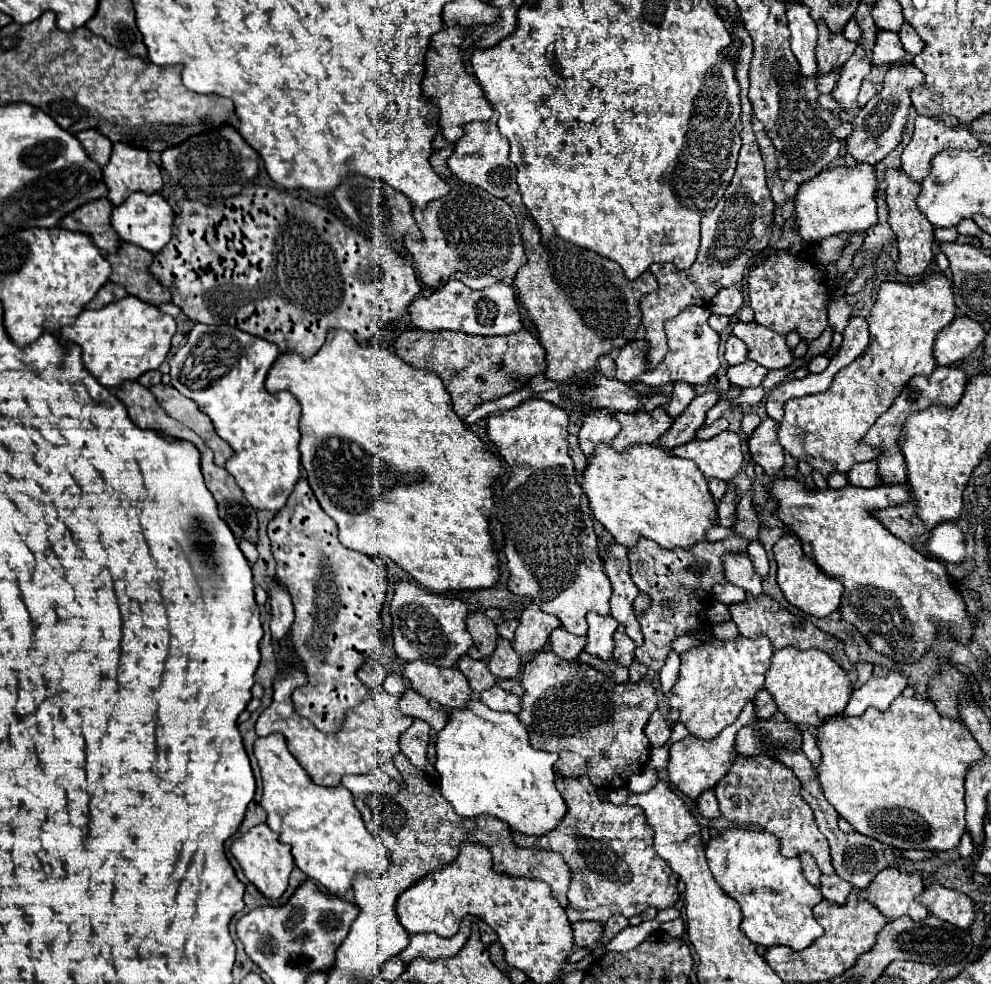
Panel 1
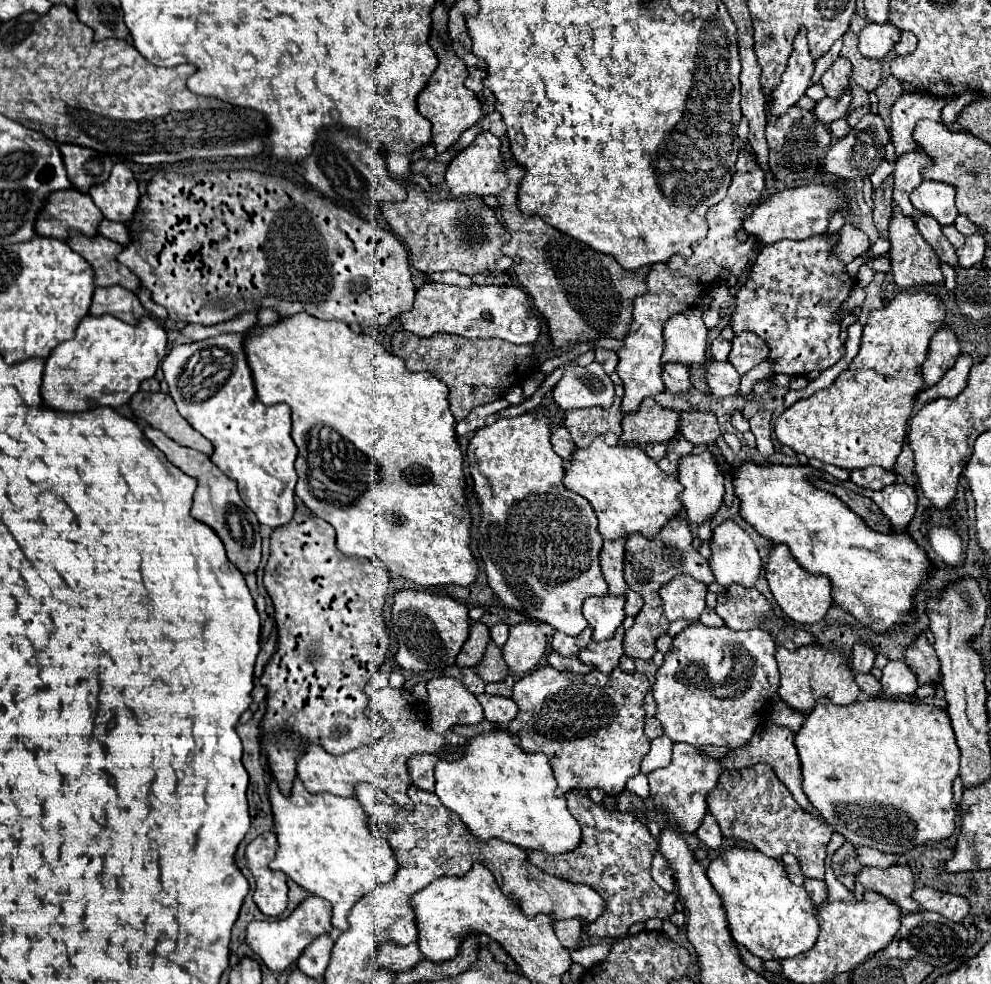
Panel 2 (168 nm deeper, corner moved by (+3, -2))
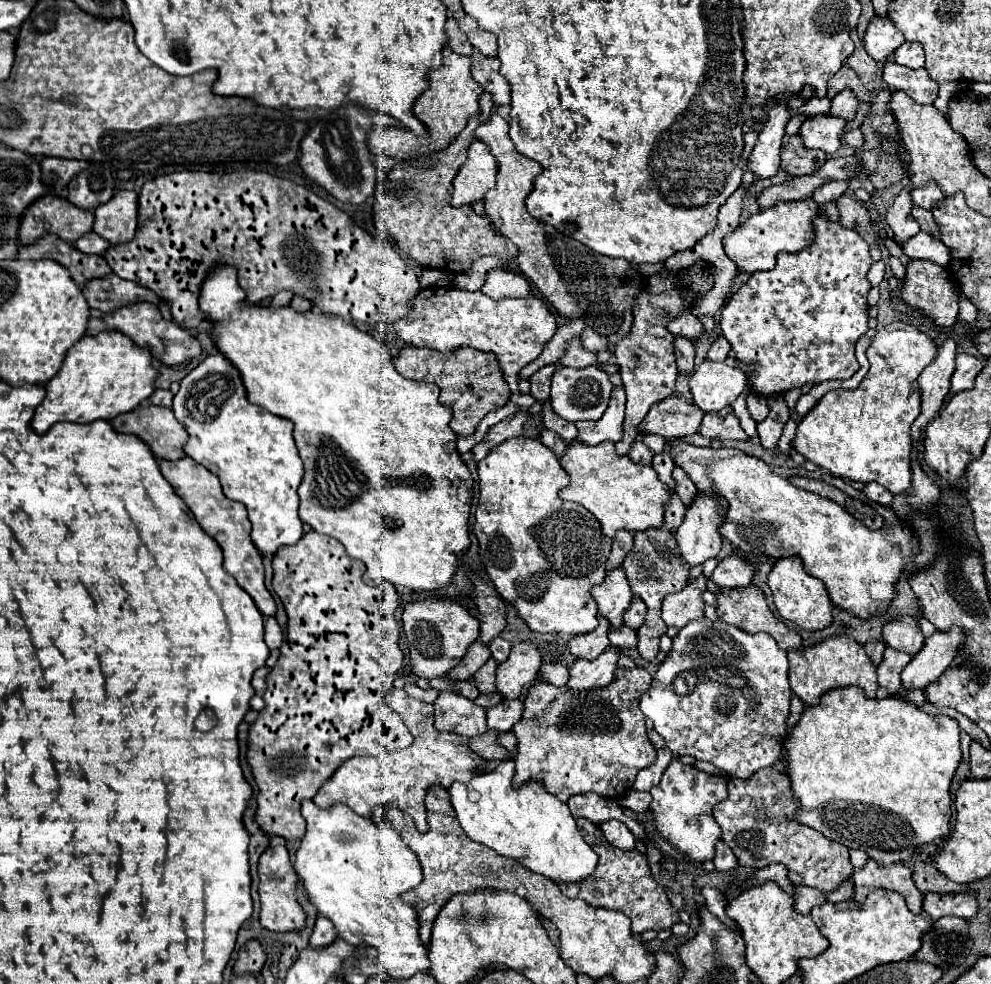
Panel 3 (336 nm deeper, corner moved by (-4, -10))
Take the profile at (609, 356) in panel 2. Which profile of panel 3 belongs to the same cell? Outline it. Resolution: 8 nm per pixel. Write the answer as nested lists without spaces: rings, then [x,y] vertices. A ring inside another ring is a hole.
[[[588,326],[582,330],[580,338],[582,338],[582,346],[588,348],[590,352],[600,352],[608,346],[608,340],[604,336],[600,336],[598,332],[594,332],[592,328],[588,328]]]

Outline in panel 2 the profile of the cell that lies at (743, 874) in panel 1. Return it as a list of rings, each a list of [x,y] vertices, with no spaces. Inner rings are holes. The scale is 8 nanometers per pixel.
[[[727,848],[713,858],[707,878],[725,900],[731,936],[751,954],[763,960],[783,960],[809,950],[819,936],[815,906],[803,886],[795,886],[781,860],[767,858],[755,848]]]

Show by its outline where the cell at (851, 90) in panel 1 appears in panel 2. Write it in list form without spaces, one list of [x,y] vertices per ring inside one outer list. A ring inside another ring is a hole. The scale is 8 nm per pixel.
[[[847,84],[847,88],[843,90],[841,98],[829,98],[829,96],[825,96],[823,100],[817,102],[813,112],[815,112],[819,122],[831,124],[831,122],[835,122],[839,118],[845,118],[851,100],[853,100],[853,96],[851,96],[851,84]]]

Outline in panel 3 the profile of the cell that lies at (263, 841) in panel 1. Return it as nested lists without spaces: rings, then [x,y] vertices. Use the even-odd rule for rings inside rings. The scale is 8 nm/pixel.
[[[284,844],[280,846],[268,846],[258,862],[258,894],[260,894],[260,924],[270,932],[292,932],[292,930],[304,930],[306,926],[306,912],[298,904],[296,898],[296,884],[298,876],[292,868],[288,850]]]

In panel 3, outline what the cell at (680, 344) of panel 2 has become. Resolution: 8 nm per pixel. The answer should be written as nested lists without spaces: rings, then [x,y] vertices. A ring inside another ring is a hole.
[[[690,310],[678,312],[678,316],[668,322],[668,330],[670,330],[672,334],[676,334],[676,336],[682,334],[682,336],[686,336],[686,338],[690,338],[690,340],[696,340],[696,338],[704,332],[700,320],[698,320]]]

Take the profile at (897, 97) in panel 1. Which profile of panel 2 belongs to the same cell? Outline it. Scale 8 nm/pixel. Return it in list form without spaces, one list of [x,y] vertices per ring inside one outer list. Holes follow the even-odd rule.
[[[869,114],[869,116],[863,116],[859,120],[859,124],[851,130],[851,134],[847,134],[845,138],[841,138],[839,142],[835,142],[821,168],[823,172],[831,172],[831,174],[837,174],[839,178],[843,180],[857,180],[857,178],[863,178],[863,176],[869,176],[873,174],[881,162],[885,160],[885,146],[889,142],[889,128],[885,126],[885,120],[879,116],[879,114]]]

